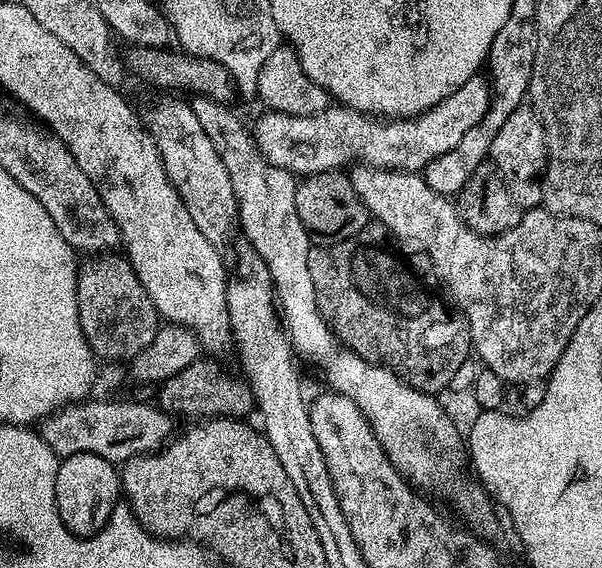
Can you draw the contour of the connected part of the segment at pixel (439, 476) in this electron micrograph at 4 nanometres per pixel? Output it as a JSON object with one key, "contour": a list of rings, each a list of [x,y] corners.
{"contour":[[[194,96],[190,104],[214,149],[225,161],[235,191],[237,223],[241,231],[243,227],[242,238],[251,244],[269,269],[281,308],[281,319],[294,354],[320,367],[324,381],[331,386],[328,388],[336,395],[349,397],[349,401],[361,409],[389,461],[412,487],[436,500],[448,499],[459,510],[458,518],[472,533],[480,539],[494,540],[499,531],[500,512],[491,496],[474,478],[463,483],[463,463],[465,467],[469,455],[465,450],[464,436],[459,435],[448,408],[446,411],[434,394],[415,390],[388,367],[370,363],[355,351],[348,350],[319,312],[313,281],[309,277],[313,239],[305,225],[301,225],[301,217],[297,217],[296,176],[265,161],[254,143],[252,132],[248,126],[246,129],[228,104],[203,96]]]}

